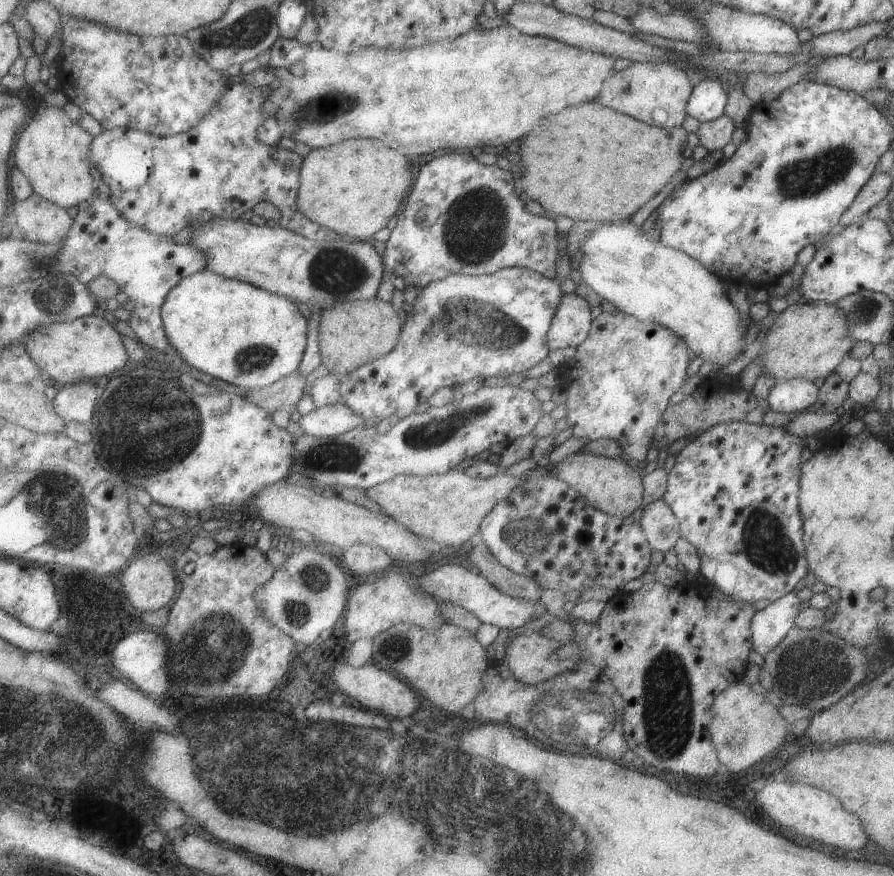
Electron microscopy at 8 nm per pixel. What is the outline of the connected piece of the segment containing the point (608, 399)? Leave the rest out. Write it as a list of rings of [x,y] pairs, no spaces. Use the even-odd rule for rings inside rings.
[[[621,310],[600,313],[591,321],[585,342],[578,346],[575,356],[568,362],[567,376],[571,378],[571,384],[567,388],[570,406],[566,418],[572,436],[585,438],[588,442],[611,438],[621,446],[621,459],[641,466],[651,447],[656,424],[669,405],[669,398],[685,382],[685,370],[691,356],[685,342],[673,330],[654,322],[637,320]]]

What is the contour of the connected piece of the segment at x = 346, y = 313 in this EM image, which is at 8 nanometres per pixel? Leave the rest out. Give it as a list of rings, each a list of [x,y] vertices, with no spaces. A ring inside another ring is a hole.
[[[377,296],[371,300],[347,300],[324,309],[319,322],[319,348],[324,365],[335,374],[349,373],[367,362],[393,352],[404,323],[395,306]]]

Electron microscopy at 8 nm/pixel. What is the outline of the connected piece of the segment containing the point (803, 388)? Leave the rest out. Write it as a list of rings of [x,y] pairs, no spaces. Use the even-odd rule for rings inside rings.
[[[790,378],[775,382],[766,401],[775,412],[793,414],[807,411],[817,400],[817,393],[818,389],[813,382],[804,378]]]

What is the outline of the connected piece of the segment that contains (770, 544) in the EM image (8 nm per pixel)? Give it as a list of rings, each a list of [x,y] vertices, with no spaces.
[[[741,421],[721,422],[692,437],[689,444],[674,458],[674,465],[666,472],[666,490],[661,500],[669,506],[678,522],[680,540],[692,544],[700,558],[700,573],[709,580],[714,590],[724,598],[735,602],[753,603],[761,598],[774,601],[784,594],[790,593],[795,584],[807,574],[808,566],[803,544],[802,518],[798,507],[799,476],[801,468],[801,450],[805,447],[803,440],[789,434],[783,427],[752,425]]]

